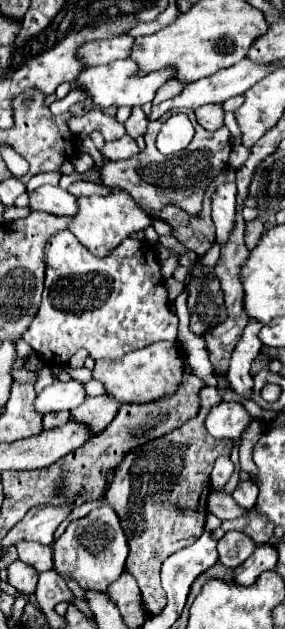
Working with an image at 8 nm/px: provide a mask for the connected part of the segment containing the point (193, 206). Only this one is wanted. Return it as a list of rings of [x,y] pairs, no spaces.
[[[185,109],[181,111],[185,115],[189,115],[189,119],[193,121],[195,127],[195,137],[191,141],[191,145],[173,155],[171,159],[161,155],[155,147],[155,137],[159,133],[159,127],[163,121],[167,121],[169,113],[165,113],[161,119],[149,123],[149,131],[145,133],[145,151],[141,151],[137,157],[133,159],[123,159],[123,161],[107,161],[101,169],[99,169],[99,183],[105,187],[113,187],[113,189],[125,189],[129,191],[129,195],[133,195],[133,199],[139,205],[145,205],[153,211],[161,211],[161,207],[173,203],[175,207],[181,207],[183,211],[187,211],[189,215],[199,215],[201,213],[201,201],[203,201],[203,193],[207,189],[207,185],[225,169],[229,153],[231,153],[231,133],[227,131],[227,127],[221,127],[217,131],[207,131],[203,129],[197,121],[193,111]]]

